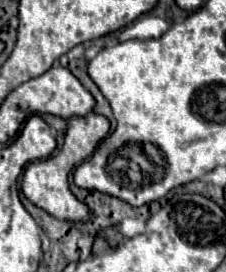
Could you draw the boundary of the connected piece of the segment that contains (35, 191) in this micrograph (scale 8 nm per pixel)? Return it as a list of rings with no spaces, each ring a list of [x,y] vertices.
[[[87,113],[85,117],[71,117],[67,121],[67,133],[65,133],[65,143],[61,147],[59,153],[47,157],[47,159],[39,159],[29,163],[24,169],[23,183],[21,189],[25,193],[25,197],[35,203],[37,207],[45,209],[47,213],[51,213],[57,219],[65,219],[65,221],[85,221],[85,207],[81,207],[81,203],[77,203],[77,199],[73,199],[73,193],[69,191],[69,183],[67,183],[67,175],[69,171],[73,171],[79,163],[83,163],[89,155],[93,155],[95,147],[107,137],[109,133],[109,121],[103,115],[97,113]]]

